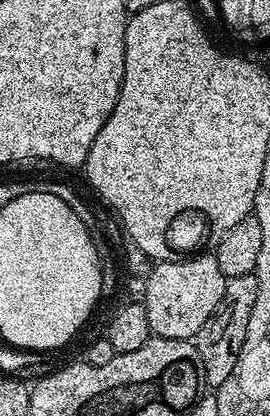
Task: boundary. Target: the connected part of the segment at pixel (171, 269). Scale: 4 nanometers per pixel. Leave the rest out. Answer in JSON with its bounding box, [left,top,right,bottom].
[143,253,226,340]

